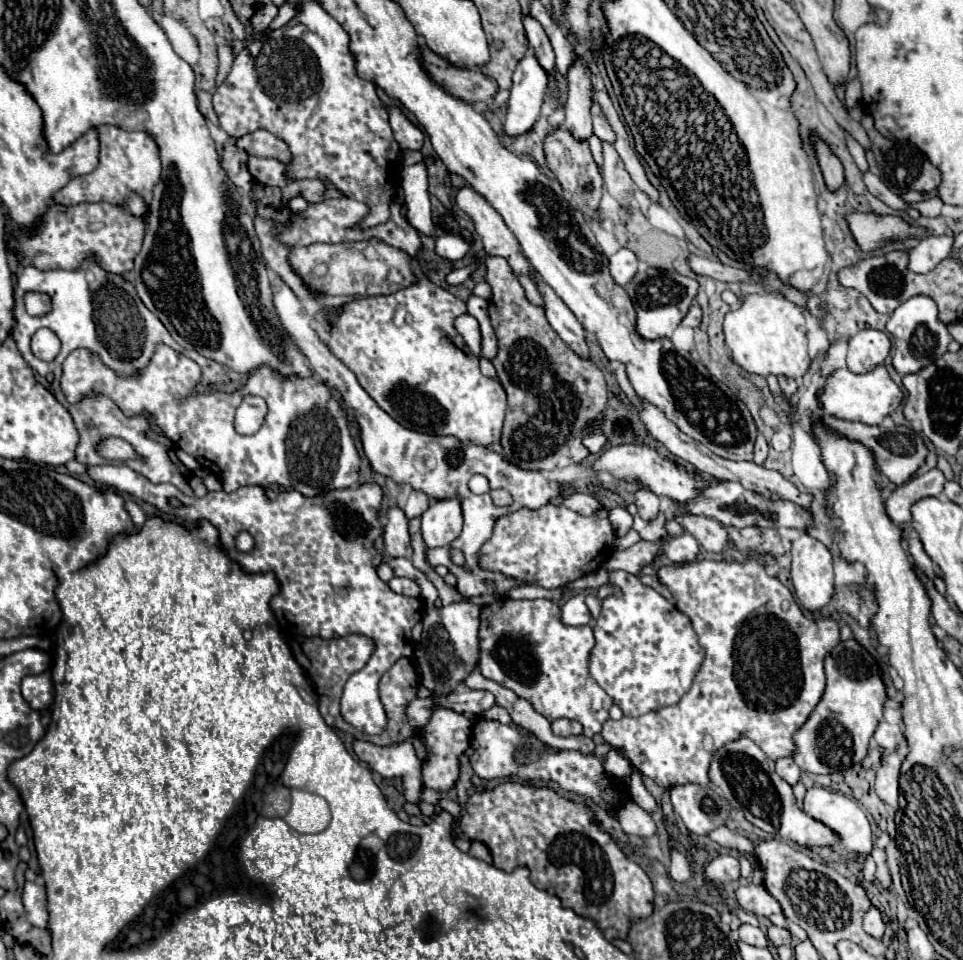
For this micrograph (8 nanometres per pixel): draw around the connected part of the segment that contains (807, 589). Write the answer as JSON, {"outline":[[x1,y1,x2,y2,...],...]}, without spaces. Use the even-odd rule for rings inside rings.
{"outline":[[806,531,792,541,792,583,802,607,816,611,834,593,832,553]]}

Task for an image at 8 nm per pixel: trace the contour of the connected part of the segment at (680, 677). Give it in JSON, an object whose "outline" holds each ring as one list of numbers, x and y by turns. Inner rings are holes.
{"outline":[[612,571,608,583,618,587,622,595,610,595,602,601,602,613,594,625,596,645,590,653,590,675,612,697,626,717,640,717,652,709,676,703,690,689,692,679,704,659,704,651,698,645,698,637,690,625,690,619,652,587,644,585,636,575]]}

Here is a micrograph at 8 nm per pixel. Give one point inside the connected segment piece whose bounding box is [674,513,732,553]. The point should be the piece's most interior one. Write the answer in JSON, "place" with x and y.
{"place":[712,536]}

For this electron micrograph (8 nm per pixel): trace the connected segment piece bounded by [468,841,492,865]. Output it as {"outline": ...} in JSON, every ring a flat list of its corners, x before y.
{"outline":[[472,841,472,845,470,845,470,851,468,851,472,857,476,857,476,859,482,859,484,863,492,863,492,855,490,855,490,851,488,851,488,847,484,845,484,843,480,843,480,841]]}

